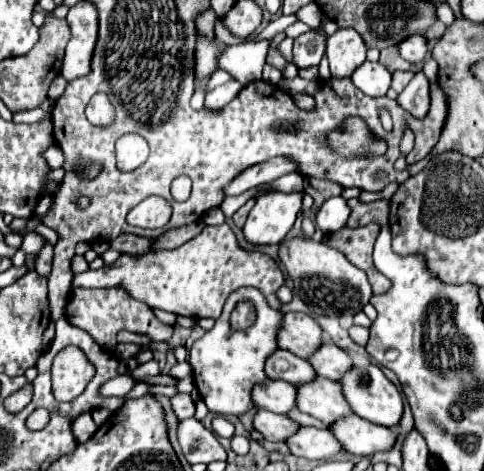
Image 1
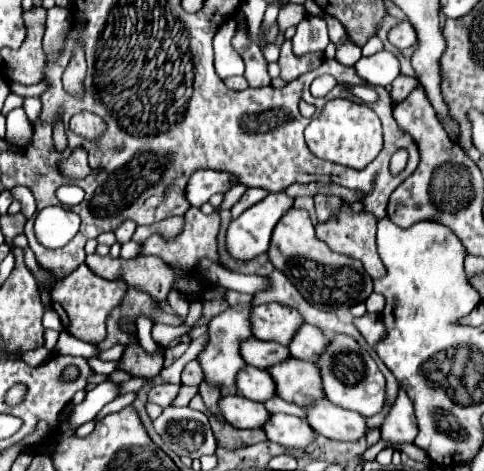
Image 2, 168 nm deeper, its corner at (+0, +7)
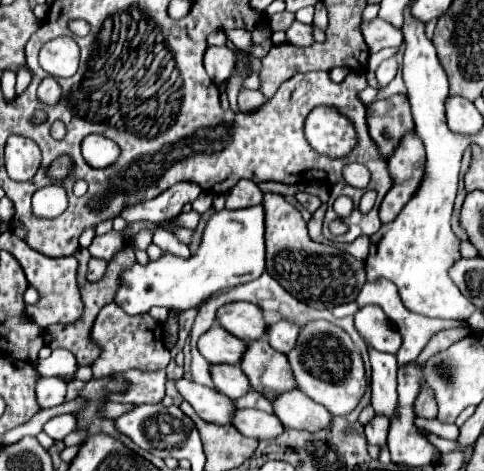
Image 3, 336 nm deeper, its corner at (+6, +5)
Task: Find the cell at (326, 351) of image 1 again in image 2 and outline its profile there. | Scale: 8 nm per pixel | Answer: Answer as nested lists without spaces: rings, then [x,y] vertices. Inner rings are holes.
[[[303,324],[295,334],[295,338],[291,340],[289,350],[291,350],[291,356],[299,360],[309,360],[315,364],[315,360],[319,360],[319,352],[323,352],[327,342],[329,338],[317,326]]]

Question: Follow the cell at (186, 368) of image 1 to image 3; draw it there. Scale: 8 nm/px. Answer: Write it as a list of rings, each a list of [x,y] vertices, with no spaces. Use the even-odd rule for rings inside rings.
[[[107,304],[93,322],[91,328],[93,344],[101,348],[99,358],[93,362],[93,378],[107,378],[121,370],[161,370],[169,364],[171,356],[163,344],[163,324],[153,320],[149,314],[127,316],[117,304]]]

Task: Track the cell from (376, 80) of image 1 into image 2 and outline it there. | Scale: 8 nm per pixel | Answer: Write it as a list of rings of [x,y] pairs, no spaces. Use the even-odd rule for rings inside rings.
[[[377,52],[373,56],[363,56],[355,70],[371,86],[389,86],[399,76],[399,62],[391,52]]]

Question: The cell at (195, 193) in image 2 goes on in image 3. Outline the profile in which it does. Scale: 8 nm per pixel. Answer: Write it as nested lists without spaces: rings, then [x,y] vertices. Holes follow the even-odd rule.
[[[181,182],[171,186],[169,190],[165,190],[163,194],[159,194],[157,198],[149,200],[149,202],[139,202],[137,206],[129,206],[121,212],[121,218],[131,224],[131,222],[139,222],[139,220],[147,220],[147,222],[163,222],[163,220],[171,220],[175,216],[181,214],[181,208],[189,202],[193,202],[199,196],[201,188],[191,184],[191,182]]]

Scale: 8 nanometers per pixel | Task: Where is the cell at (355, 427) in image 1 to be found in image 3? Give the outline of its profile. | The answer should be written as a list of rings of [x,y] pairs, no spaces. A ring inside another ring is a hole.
[[[301,390],[283,392],[271,404],[273,414],[281,420],[285,428],[317,432],[321,428],[329,428],[331,424],[331,414],[325,410],[325,406],[313,402]]]

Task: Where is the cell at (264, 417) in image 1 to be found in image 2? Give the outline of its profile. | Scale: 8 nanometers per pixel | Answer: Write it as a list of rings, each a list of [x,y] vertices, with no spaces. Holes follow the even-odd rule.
[[[225,396],[219,408],[233,428],[261,428],[269,420],[269,410],[261,402],[251,402],[243,396]]]

